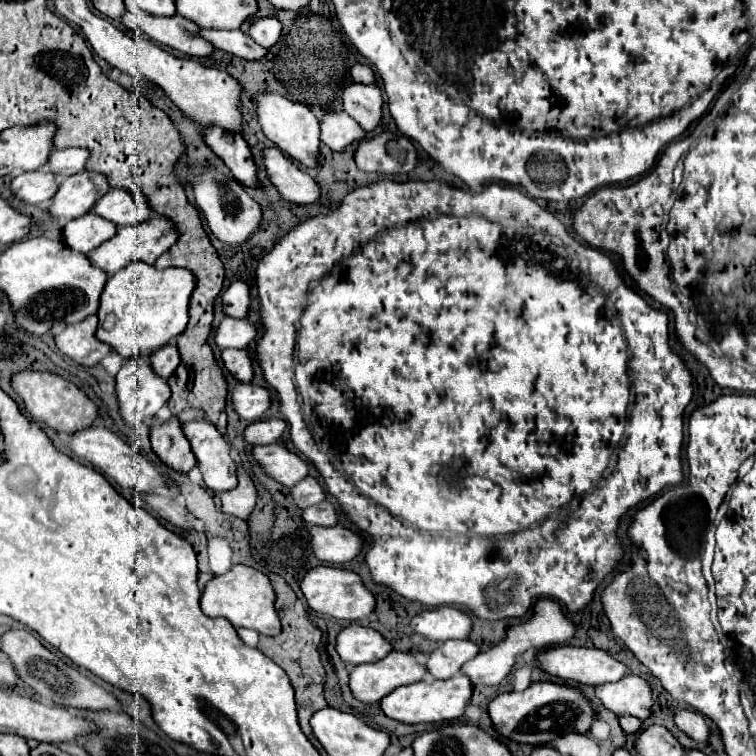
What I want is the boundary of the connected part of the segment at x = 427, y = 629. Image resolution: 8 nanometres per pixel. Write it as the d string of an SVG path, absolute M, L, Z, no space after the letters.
M443 605L443 607L425 609L419 615L415 615L411 619L411 627L415 633L423 637L435 643L443 643L449 639L467 639L473 621L461 609Z

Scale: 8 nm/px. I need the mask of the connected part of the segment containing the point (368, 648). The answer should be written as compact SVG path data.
M347 625L335 639L335 651L347 665L375 663L391 653L391 645L375 629L361 625Z

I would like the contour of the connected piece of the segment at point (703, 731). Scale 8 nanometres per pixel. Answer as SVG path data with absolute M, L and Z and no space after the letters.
M677 709L677 711L673 713L673 721L675 721L675 725L677 725L685 735L689 735L691 739L695 739L695 741L707 741L707 737L709 737L709 727L705 725L705 719L703 719L697 711Z

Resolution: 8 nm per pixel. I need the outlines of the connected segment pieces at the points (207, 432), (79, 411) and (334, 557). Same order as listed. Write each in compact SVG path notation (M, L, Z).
M205 419L183 423L183 435L187 437L191 451L201 469L207 489L217 493L237 487L237 465L229 457L229 443L219 435L217 427Z
M27 369L27 371L19 371L13 375L11 387L23 399L25 411L31 415L31 419L43 421L47 427L55 431L75 433L75 431L81 431L83 427L89 427L99 417L97 405L77 385L73 385L71 381L59 375Z
M341 525L307 527L307 533L313 555L325 563L347 563L363 547L361 537Z

